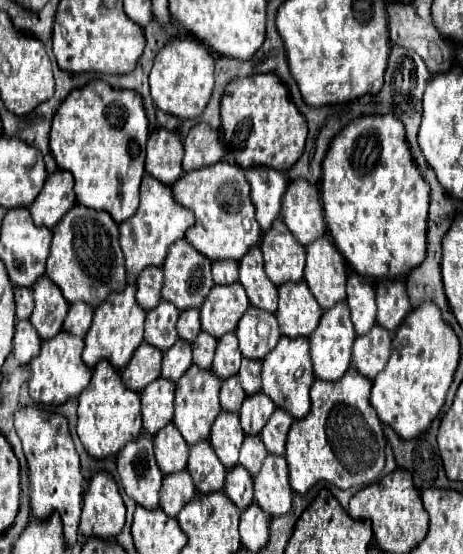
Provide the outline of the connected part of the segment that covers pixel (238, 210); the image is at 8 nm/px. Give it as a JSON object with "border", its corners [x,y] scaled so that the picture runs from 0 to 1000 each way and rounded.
{"border":[[[471,292],[432,307],[397,310],[367,339],[376,361],[397,375],[410,375],[423,390],[423,404],[402,419],[402,433],[454,469],[518,469],[544,444],[562,437],[566,415],[549,394],[540,336],[527,321],[527,307],[514,296]]]}

